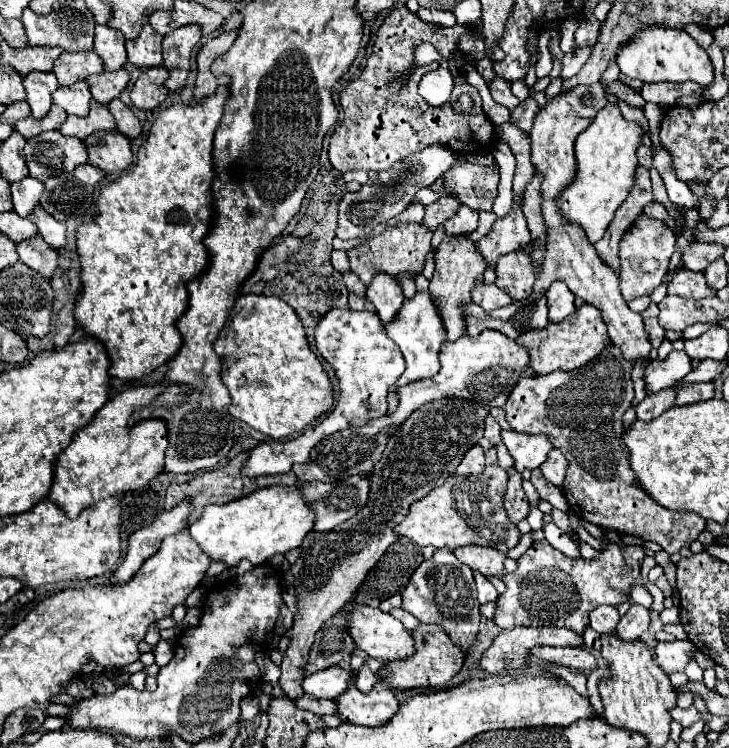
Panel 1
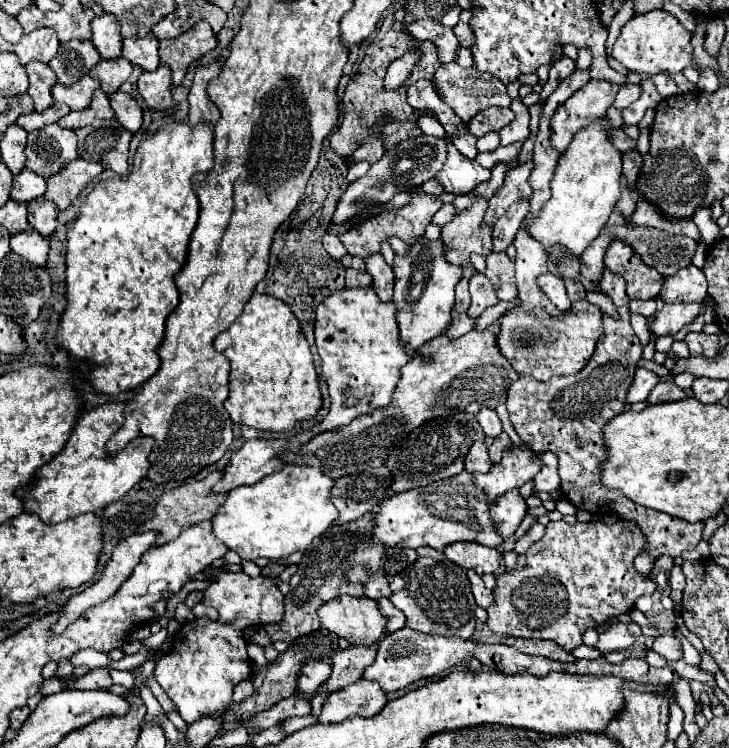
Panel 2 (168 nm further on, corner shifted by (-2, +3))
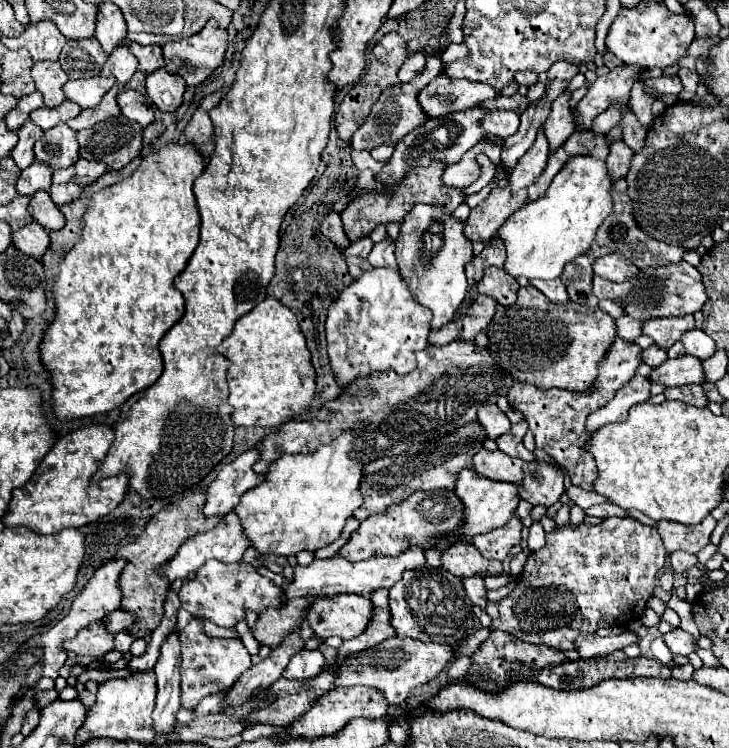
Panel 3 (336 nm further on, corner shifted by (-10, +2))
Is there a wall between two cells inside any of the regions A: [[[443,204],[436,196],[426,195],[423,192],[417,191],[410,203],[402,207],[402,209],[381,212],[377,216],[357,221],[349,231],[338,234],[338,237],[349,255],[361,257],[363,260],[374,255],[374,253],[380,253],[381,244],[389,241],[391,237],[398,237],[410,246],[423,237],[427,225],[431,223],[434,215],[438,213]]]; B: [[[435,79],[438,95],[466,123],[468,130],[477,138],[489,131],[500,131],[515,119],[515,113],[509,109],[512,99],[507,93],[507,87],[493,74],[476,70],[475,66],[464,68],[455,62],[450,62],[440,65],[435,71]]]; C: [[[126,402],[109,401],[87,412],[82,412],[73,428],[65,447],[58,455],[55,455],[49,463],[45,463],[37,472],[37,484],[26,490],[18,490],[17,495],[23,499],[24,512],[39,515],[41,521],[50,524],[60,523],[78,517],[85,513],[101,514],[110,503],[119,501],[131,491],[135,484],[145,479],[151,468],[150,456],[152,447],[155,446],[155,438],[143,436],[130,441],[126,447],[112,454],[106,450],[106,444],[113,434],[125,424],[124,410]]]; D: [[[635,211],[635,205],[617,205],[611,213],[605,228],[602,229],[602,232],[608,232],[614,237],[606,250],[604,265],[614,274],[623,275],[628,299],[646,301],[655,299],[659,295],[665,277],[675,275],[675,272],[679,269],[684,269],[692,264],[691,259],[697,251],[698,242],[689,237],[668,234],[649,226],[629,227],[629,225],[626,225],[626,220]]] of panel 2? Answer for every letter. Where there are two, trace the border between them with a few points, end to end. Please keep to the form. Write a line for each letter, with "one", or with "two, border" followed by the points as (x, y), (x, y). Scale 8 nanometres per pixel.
A: one
B: two, border (508, 109), (497, 105), (489, 106), (480, 110), (465, 122)
C: one
D: two, border (614, 240), (626, 241), (648, 265), (653, 266), (664, 277)

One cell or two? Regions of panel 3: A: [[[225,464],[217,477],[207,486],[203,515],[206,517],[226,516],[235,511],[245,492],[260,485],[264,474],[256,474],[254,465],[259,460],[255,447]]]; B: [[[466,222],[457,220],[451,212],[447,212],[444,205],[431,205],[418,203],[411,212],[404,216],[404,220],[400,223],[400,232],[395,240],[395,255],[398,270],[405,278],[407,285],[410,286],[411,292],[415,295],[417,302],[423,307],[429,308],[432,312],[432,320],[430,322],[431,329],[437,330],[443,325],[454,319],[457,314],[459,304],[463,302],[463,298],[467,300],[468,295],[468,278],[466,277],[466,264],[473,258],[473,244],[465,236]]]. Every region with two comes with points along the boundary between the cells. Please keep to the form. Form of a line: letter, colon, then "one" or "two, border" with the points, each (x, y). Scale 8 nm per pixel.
A: one
B: one

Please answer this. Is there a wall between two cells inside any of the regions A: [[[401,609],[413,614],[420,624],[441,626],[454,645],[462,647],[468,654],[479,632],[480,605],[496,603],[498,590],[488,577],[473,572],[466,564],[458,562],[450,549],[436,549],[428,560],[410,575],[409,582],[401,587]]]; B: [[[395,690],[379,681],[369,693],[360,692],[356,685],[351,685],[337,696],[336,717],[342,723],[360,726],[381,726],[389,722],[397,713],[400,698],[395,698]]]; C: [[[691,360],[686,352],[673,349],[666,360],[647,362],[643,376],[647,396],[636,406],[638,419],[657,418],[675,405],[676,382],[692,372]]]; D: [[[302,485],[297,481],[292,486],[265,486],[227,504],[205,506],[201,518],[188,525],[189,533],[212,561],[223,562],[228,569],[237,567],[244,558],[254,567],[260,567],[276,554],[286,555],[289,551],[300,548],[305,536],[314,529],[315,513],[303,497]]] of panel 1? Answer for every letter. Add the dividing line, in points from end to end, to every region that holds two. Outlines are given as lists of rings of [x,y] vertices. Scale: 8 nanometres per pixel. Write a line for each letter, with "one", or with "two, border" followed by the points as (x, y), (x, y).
A: two, border (473, 572), (476, 600), (480, 604)
B: one
C: two, border (675, 387), (670, 385), (655, 393), (647, 394)
D: one

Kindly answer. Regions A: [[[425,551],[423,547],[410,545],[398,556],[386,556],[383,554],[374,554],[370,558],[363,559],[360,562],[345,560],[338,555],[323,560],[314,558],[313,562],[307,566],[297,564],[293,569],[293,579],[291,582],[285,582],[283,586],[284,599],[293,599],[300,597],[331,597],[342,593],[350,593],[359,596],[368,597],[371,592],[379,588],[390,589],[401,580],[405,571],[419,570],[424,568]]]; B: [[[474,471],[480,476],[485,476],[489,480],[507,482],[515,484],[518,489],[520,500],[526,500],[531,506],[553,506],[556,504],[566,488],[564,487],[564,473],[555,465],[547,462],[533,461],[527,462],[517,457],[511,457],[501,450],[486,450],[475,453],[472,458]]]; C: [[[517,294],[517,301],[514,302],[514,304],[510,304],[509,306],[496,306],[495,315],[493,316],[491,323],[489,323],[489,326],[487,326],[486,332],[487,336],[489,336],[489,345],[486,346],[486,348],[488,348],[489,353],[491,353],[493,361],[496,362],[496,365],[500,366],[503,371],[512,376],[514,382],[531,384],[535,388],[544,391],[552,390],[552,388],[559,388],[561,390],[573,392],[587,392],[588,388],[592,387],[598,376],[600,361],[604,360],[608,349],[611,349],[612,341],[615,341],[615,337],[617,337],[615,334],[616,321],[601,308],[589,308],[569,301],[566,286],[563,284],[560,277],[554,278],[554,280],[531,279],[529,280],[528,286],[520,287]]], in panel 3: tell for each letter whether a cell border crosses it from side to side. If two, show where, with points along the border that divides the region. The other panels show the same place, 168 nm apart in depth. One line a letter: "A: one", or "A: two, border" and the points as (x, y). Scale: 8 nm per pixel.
A: one
B: one
C: two, border (529, 284), (536, 287), (552, 301), (568, 301)

